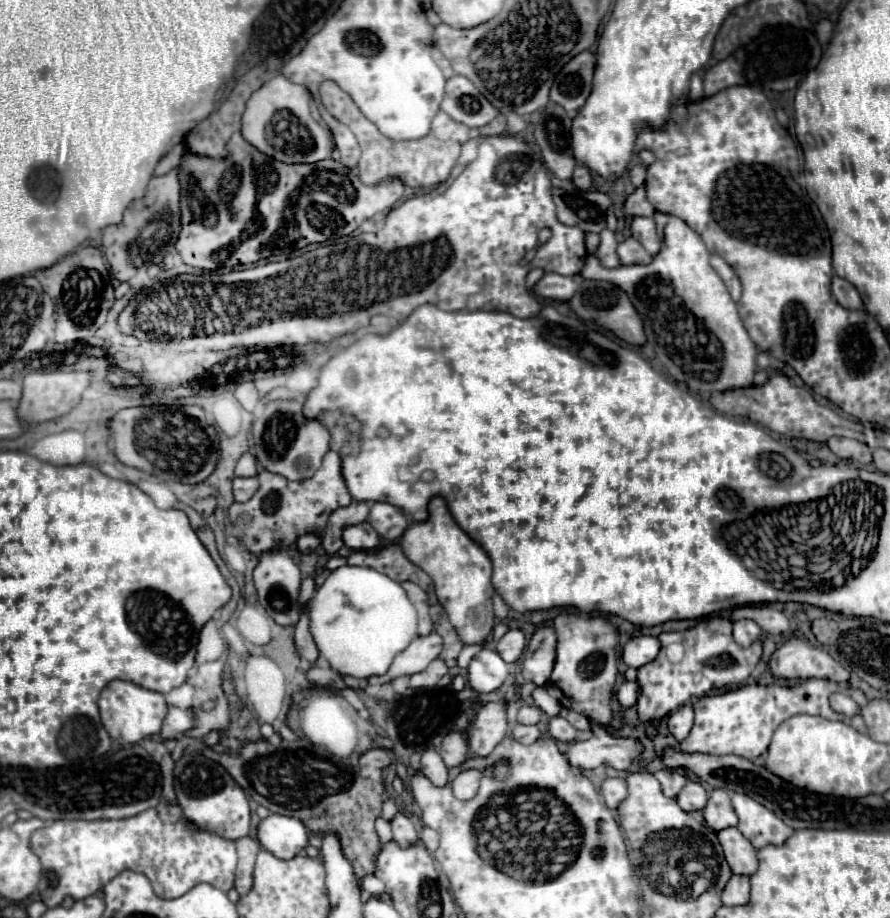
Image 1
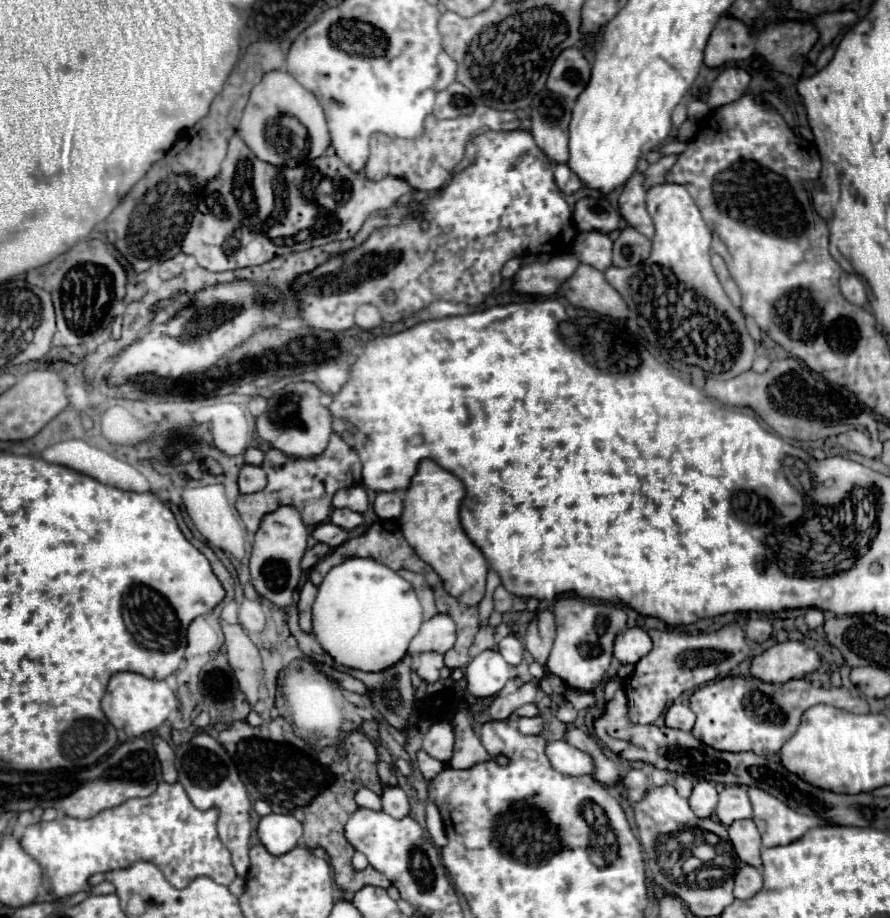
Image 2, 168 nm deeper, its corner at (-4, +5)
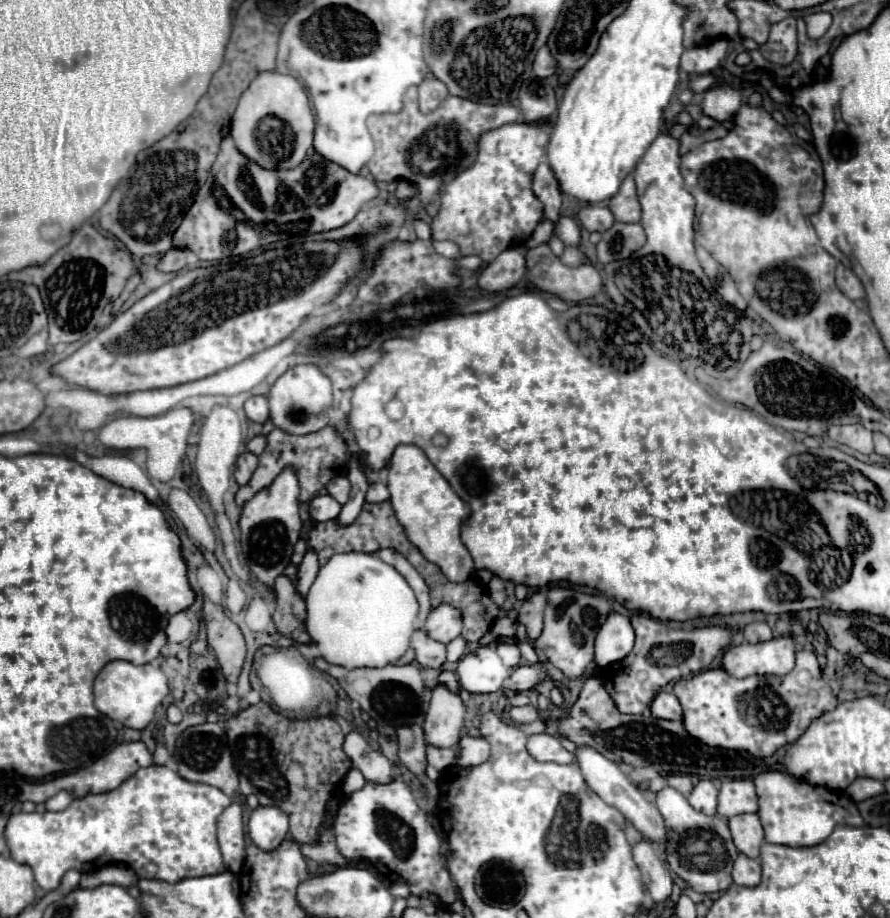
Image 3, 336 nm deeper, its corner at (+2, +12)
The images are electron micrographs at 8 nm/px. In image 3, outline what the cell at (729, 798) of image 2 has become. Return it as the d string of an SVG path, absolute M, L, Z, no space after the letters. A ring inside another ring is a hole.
M725 779L719 789L719 815L733 817L741 813L757 813L757 793L751 779Z

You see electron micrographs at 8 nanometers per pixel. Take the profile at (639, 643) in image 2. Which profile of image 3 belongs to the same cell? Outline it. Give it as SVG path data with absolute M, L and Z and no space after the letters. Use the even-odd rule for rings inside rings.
M609 613L607 621L601 625L595 637L595 663L607 667L615 661L621 661L633 649L635 633L629 617L621 613Z

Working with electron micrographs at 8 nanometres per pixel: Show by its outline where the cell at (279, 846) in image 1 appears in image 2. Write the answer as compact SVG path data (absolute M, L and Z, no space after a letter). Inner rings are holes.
M267 814L261 818L257 832L261 844L271 854L281 856L297 846L303 834L303 826L291 814Z

